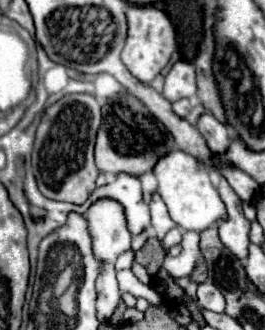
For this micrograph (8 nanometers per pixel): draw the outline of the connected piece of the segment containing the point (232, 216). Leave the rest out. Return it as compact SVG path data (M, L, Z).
M223 176L219 178L217 192L219 192L219 196L227 208L227 216L217 222L219 238L241 260L247 254L249 220L245 220L245 216L241 212L241 200L237 198L235 190L229 186L229 182Z

